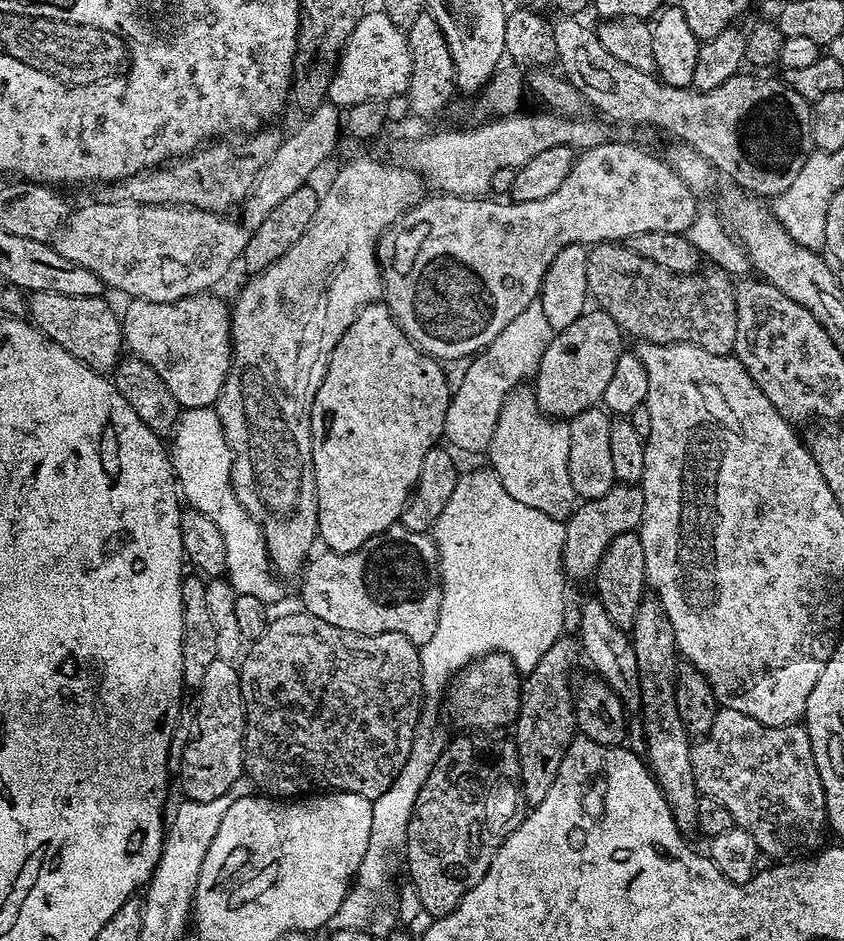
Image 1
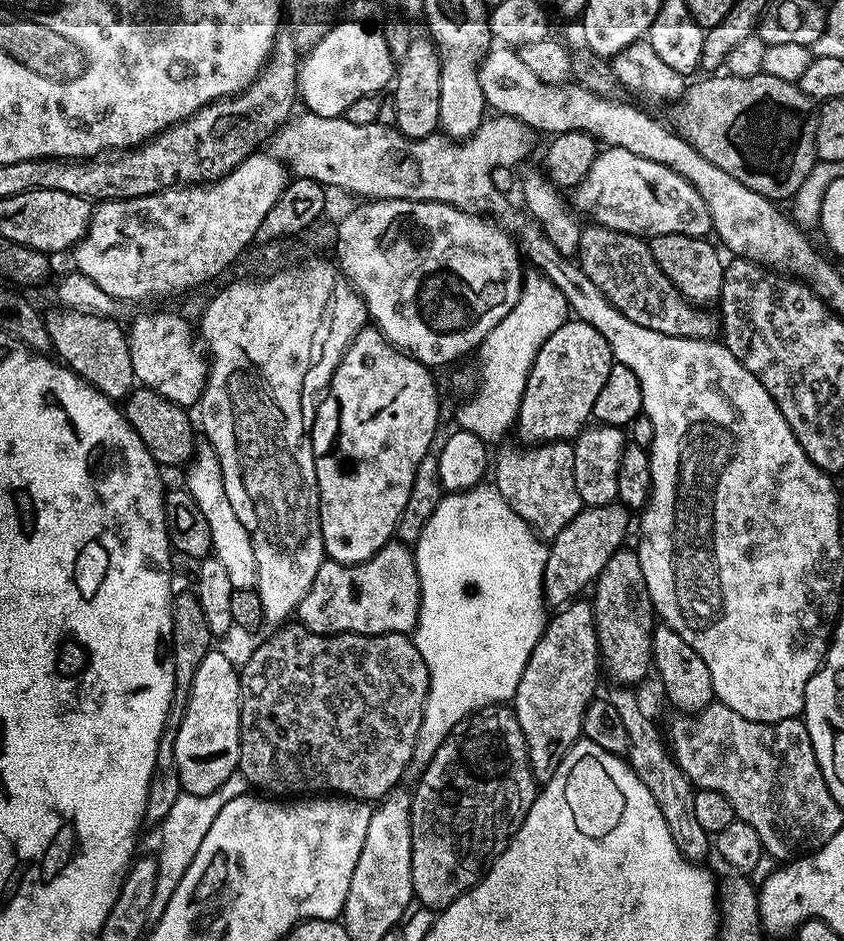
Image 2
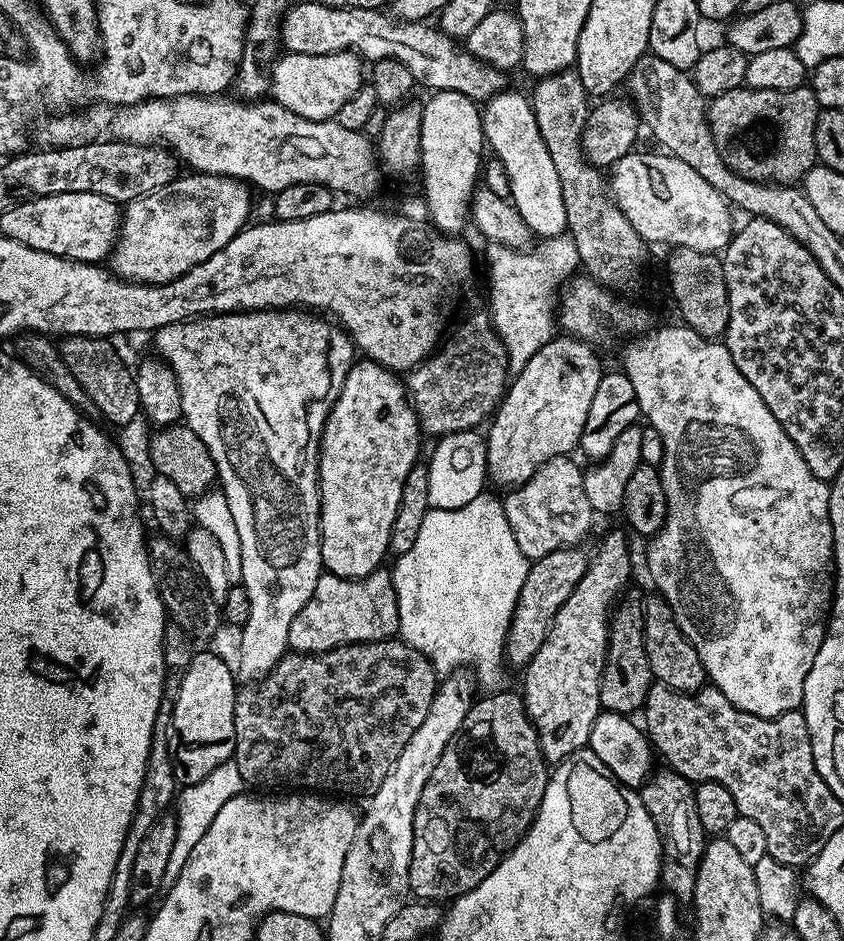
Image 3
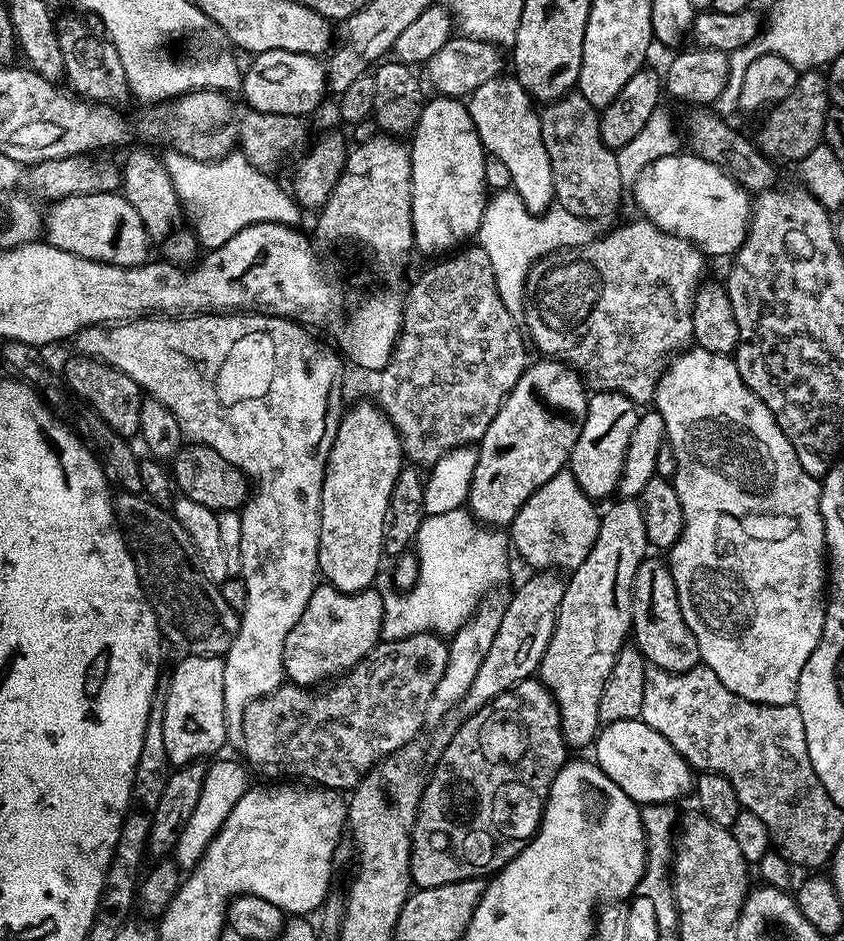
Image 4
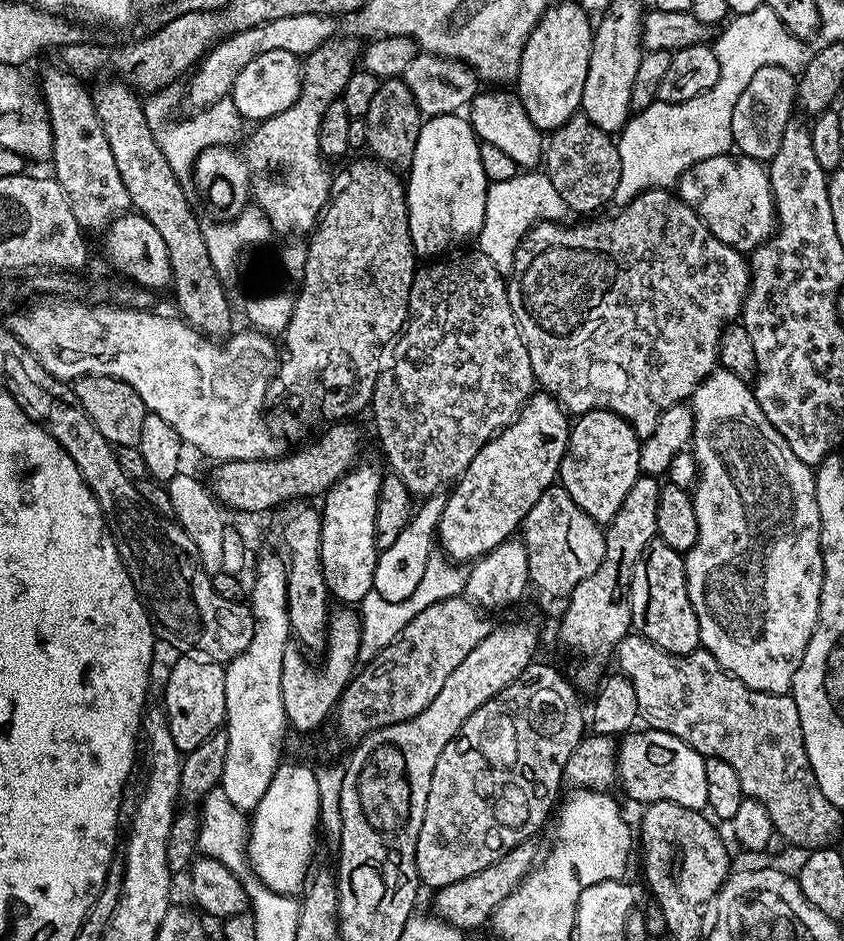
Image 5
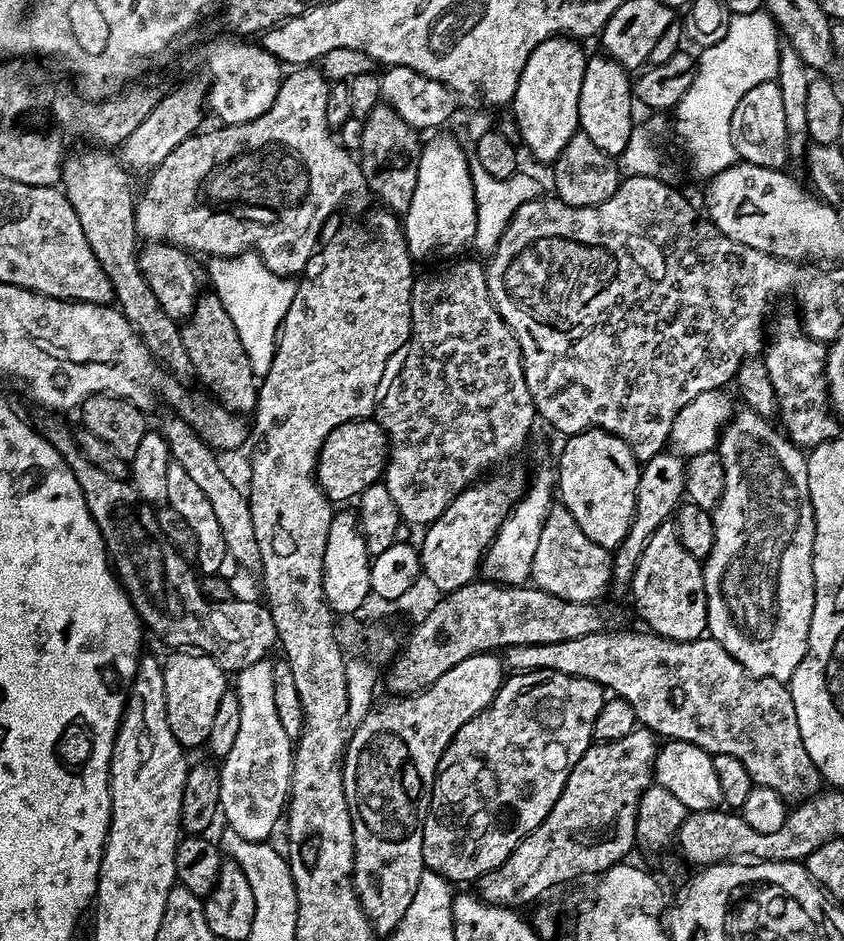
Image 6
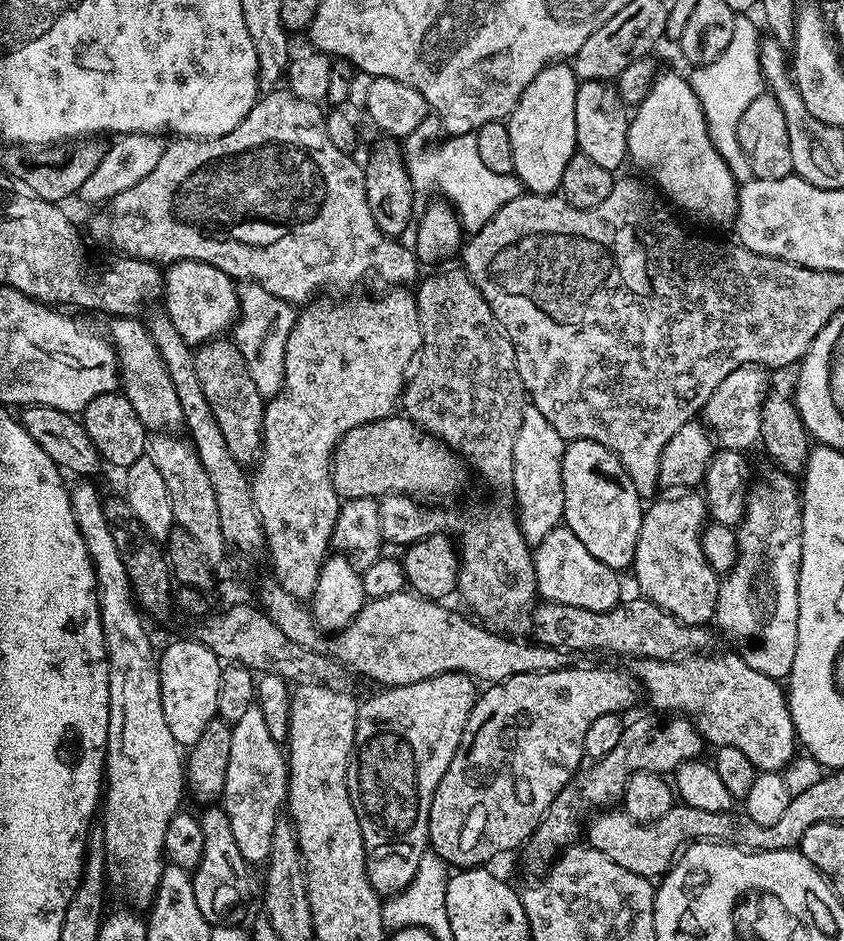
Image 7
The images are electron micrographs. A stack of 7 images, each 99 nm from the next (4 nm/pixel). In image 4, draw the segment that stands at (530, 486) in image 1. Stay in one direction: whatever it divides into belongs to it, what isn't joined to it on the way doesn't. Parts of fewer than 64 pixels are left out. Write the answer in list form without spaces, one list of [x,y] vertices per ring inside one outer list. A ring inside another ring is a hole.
[[[565,470],[554,474],[554,478],[550,478],[550,482],[538,486],[538,490],[534,490],[534,494],[530,494],[530,498],[526,498],[522,510],[518,510],[518,514],[512,520],[510,544],[515,555],[517,552],[526,563],[533,564],[533,569],[536,570],[561,570],[560,568],[571,570],[577,568],[582,562],[586,562],[586,554],[590,554],[590,550],[598,538],[601,513],[598,508],[596,512],[596,508],[597,505],[584,493],[582,486],[578,486],[578,482],[573,478],[571,471]]]

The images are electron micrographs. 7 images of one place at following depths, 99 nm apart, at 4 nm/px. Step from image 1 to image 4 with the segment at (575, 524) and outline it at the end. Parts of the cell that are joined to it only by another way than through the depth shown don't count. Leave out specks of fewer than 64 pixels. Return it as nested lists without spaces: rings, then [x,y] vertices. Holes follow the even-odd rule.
[[[540,570],[532,575],[536,576],[530,577],[516,593],[511,593],[506,614],[502,614],[502,626],[498,626],[498,634],[494,634],[494,642],[482,666],[478,666],[474,682],[470,682],[470,690],[454,709],[455,715],[460,715],[460,718],[473,716],[483,704],[525,683],[539,669],[542,654],[546,654],[546,646],[556,629],[556,615],[562,602],[565,581],[559,580],[556,577],[559,575],[552,570]]]

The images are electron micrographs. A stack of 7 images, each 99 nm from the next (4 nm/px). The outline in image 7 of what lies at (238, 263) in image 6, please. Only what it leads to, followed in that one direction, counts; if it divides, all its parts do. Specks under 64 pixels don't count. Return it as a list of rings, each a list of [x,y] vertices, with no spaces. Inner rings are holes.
[[[244,282],[237,287],[240,314],[232,330],[233,343],[246,358],[250,378],[266,398],[276,395],[285,378],[285,346],[298,315],[297,309],[284,299],[270,294],[261,284]]]

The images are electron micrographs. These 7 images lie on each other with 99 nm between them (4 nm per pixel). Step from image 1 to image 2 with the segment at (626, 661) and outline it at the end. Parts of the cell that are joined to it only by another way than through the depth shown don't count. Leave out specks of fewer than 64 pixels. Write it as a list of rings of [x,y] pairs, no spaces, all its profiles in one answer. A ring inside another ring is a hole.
[[[628,686],[613,687],[612,693],[607,693],[607,700],[618,710],[618,718],[622,718],[622,726],[626,726],[628,764],[642,778],[646,790],[654,794],[654,802],[658,802],[658,810],[662,810],[662,818],[666,818],[666,826],[670,826],[670,834],[674,834],[674,846],[686,859],[693,862],[703,861],[703,856],[710,852],[710,834],[702,830],[698,817],[694,814],[694,785],[688,781],[684,771],[676,765],[665,733],[650,717],[644,713],[640,700],[633,689]]]

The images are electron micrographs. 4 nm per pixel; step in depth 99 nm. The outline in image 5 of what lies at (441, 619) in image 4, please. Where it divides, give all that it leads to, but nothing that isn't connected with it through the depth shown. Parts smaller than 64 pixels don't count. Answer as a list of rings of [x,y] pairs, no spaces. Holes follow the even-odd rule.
[[[433,554],[426,562],[426,574],[422,574],[422,582],[418,582],[418,590],[410,594],[397,604],[386,602],[386,598],[370,594],[358,605],[360,618],[360,660],[367,662],[376,657],[376,653],[390,646],[395,640],[400,639],[400,631],[426,606],[434,606],[436,602],[442,602],[451,596],[461,595],[464,591],[466,572],[463,567],[450,563],[443,555]]]

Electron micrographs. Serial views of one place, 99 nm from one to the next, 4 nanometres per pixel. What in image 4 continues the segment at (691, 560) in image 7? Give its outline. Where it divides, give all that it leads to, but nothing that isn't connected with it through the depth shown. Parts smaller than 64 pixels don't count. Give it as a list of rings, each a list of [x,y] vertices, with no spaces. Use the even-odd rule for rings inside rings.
[[[649,555],[638,566],[636,584],[632,587],[632,630],[634,647],[643,654],[653,668],[667,672],[685,672],[702,663],[698,642],[690,634],[690,626],[682,618],[682,606],[678,606],[678,590],[668,569],[667,559]]]

